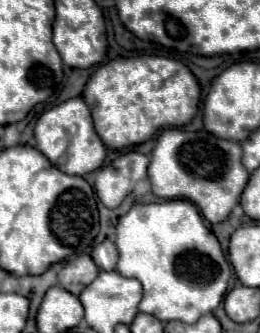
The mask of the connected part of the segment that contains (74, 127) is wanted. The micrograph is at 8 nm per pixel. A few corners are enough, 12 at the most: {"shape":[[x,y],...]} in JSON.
{"shape":[[81,97],[45,111],[37,149],[67,175],[103,165]]}

